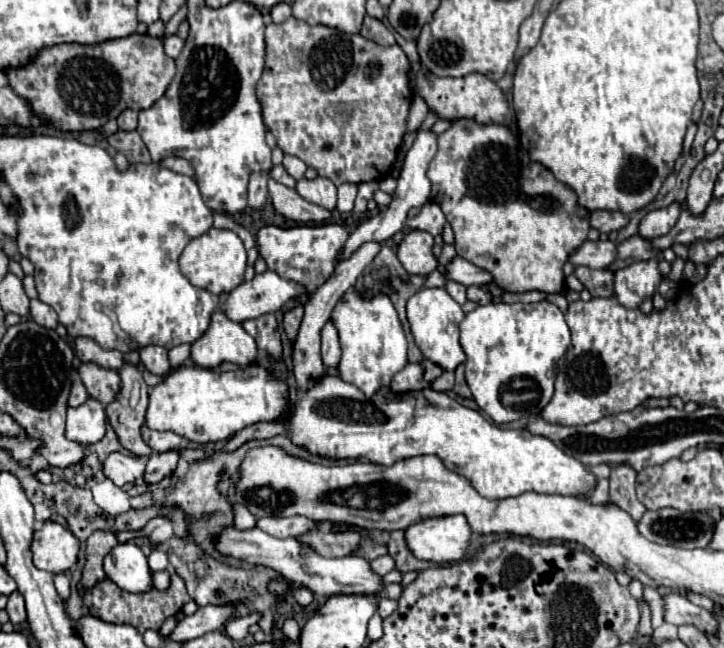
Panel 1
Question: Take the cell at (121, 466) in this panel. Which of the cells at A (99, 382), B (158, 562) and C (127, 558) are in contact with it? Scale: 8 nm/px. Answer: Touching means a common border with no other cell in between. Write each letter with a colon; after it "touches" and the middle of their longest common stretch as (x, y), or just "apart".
A: apart
B: apart
C: apart

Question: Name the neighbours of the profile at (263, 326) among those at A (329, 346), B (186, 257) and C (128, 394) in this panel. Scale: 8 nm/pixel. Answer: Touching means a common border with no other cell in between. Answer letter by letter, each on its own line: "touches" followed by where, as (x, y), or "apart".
A: apart
B: apart
C: apart

